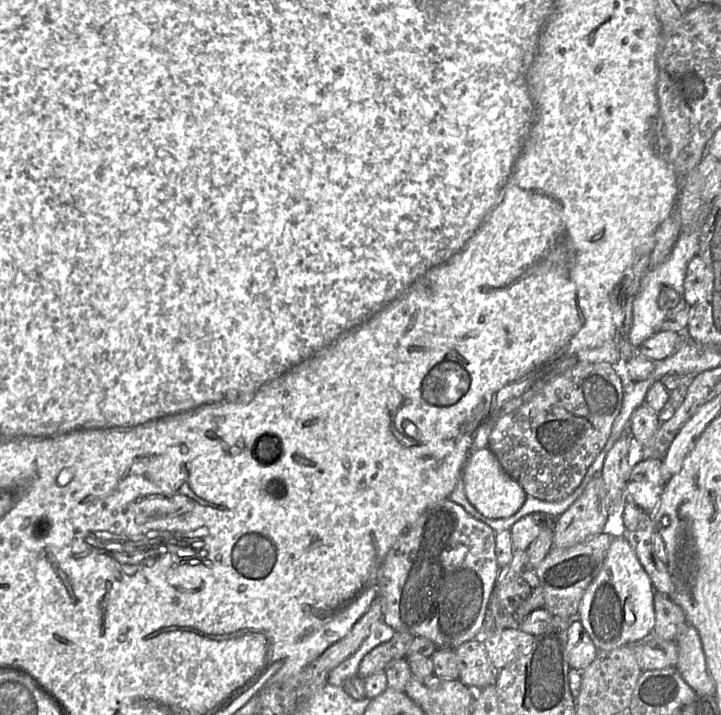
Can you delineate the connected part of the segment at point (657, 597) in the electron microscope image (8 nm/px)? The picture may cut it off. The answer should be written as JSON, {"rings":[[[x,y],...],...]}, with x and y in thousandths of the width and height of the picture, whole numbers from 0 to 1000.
{"rings":[[[910,827],[907,832],[907,885],[920,895],[938,897],[953,877],[947,853],[925,832]]]}

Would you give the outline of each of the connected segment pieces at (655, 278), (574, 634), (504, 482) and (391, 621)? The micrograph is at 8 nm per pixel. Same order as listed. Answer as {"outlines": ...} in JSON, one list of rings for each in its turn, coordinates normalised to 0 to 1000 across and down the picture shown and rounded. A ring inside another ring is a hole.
{"outlines":[[[[972,316],[947,320],[926,361],[906,378],[896,380],[888,390],[886,401],[877,418],[877,456],[872,463],[872,477],[885,487],[896,474],[911,466],[924,442],[935,442],[956,428],[949,415],[949,390],[957,364],[968,355]],[[921,400],[933,403],[940,414],[939,425],[932,431],[918,431],[914,427],[915,408]]],[[[800,863],[791,869],[786,912],[792,936],[803,940],[814,934],[828,917],[829,908]]],[[[678,625],[656,628],[644,652],[642,673],[649,701],[659,712],[680,726],[705,724],[714,719],[730,699],[731,691],[693,650]]],[[[621,697],[610,699],[594,709],[581,724],[566,737],[551,754],[544,766],[537,773],[528,793],[527,808],[523,817],[524,831],[530,836],[531,867],[549,884],[567,885],[574,891],[589,891],[598,895],[606,908],[632,908],[644,898],[664,892],[671,884],[671,871],[675,860],[680,839],[688,817],[692,792],[687,776],[687,748],[688,745],[669,729],[659,726],[637,705]]]]}

